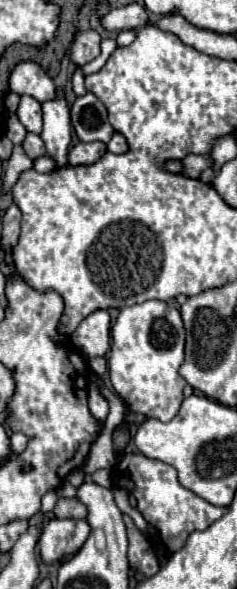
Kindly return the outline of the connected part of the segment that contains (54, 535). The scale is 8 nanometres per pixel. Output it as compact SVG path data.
M52 519L44 527L40 537L40 557L44 563L52 565L56 561L68 559L84 545L88 539L90 525L78 519Z

